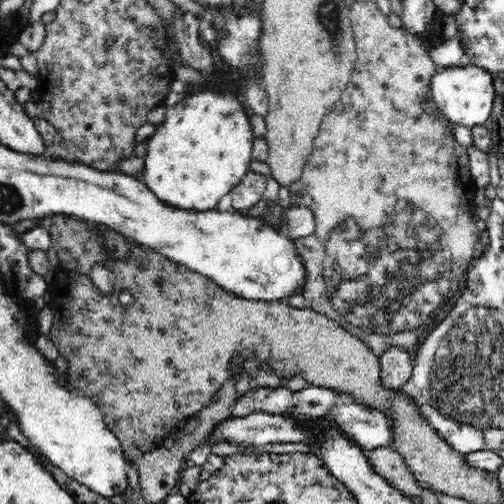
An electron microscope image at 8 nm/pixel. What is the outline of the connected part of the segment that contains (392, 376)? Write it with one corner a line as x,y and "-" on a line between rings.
393,347
379,355
381,361
382,381
386,387
402,387
410,380
413,371
413,352

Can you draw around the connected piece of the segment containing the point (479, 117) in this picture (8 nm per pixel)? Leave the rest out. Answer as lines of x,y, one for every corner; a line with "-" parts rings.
466,65
452,68
439,68
430,83
431,98
437,104
440,113
455,124
467,128
485,124
492,114
494,104
494,87
492,74
485,68

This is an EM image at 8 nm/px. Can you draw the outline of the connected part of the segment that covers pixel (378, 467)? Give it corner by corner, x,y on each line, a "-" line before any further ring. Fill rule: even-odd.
392,446
368,450
366,455
368,455
368,461
370,461
374,473
382,476
390,485
394,485
405,495
415,497
421,494
422,488
408,469
404,457

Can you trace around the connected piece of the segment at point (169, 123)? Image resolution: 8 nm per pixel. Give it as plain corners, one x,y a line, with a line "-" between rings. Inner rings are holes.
212,90
190,94
184,102
167,107
165,120
147,140
146,155
143,156
145,185
168,206
198,212
214,210
222,196
240,184
244,174
250,170
254,138
252,123
248,121
244,107
240,106
236,98
224,98

